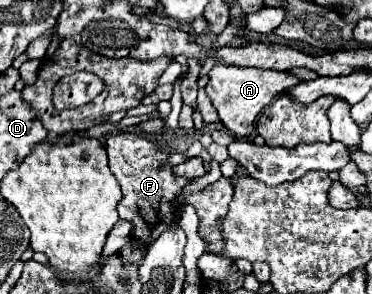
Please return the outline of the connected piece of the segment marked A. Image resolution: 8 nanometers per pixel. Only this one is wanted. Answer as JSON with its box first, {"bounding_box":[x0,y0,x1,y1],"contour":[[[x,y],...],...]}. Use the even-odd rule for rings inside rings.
{"bounding_box":[206,63,300,137],"contour":[[[216,63],[212,71],[208,73],[210,81],[206,85],[206,93],[212,99],[220,121],[226,125],[228,131],[232,131],[236,137],[246,137],[254,129],[254,121],[258,113],[272,103],[272,99],[286,89],[300,83],[300,79],[292,77],[286,71],[274,71],[274,69],[258,69],[258,67],[236,67],[236,65],[224,65]]]}

